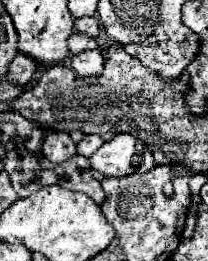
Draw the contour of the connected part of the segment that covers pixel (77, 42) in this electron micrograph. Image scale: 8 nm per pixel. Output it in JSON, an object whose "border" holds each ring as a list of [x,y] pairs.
{"border":[[[73,33],[69,39],[69,53],[71,55],[77,55],[77,53],[87,51],[87,49],[95,49],[95,47],[97,47],[97,41],[91,37],[85,37],[81,33]]]}

